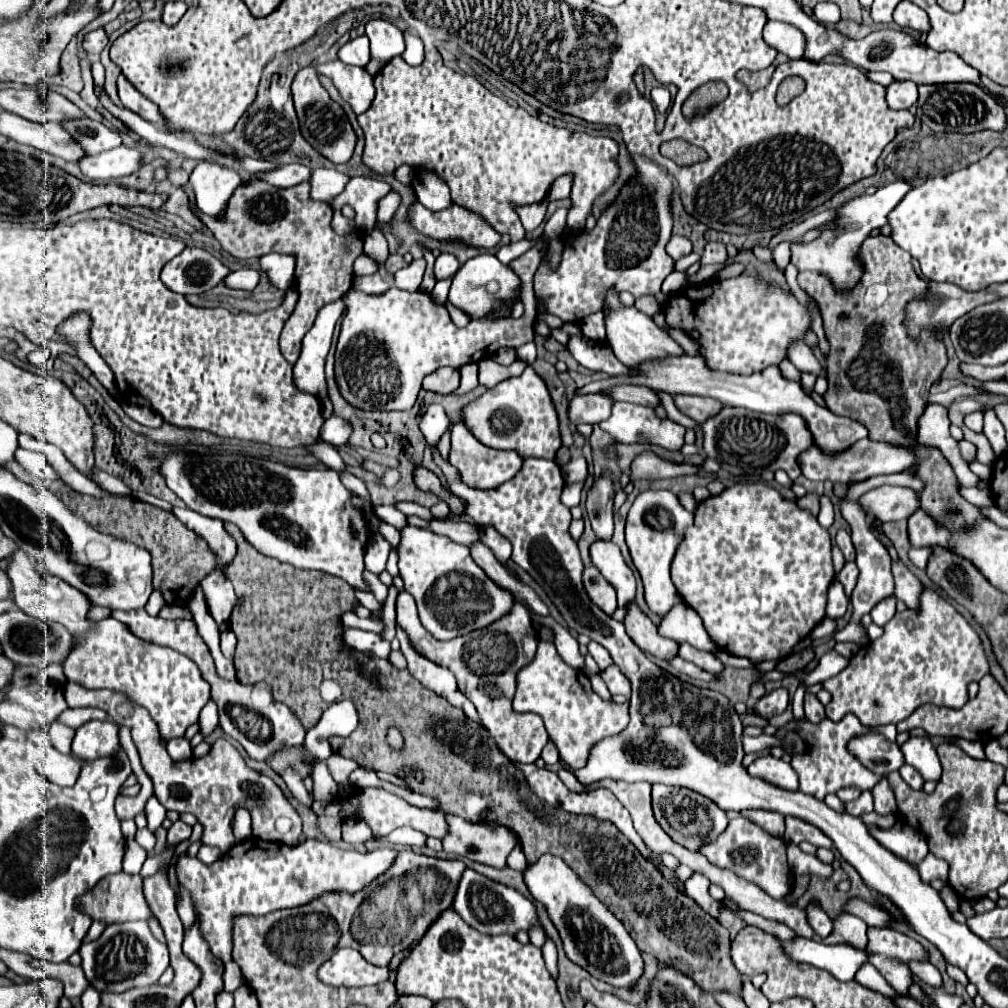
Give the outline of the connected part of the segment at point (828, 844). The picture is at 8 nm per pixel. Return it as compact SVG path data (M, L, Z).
M785 816L785 834L783 840L791 842L791 844L799 844L799 842L811 842L815 846L825 846L825 848L833 848L833 842L813 824L807 824L805 820L793 818L793 816Z

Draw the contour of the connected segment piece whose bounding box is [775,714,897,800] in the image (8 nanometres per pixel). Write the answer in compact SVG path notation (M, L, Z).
M845 714L839 722L833 722L831 718L823 718L819 724L803 720L789 720L785 726L781 726L775 734L783 742L783 750L791 756L791 766L799 776L799 790L805 794L811 794L819 800L823 800L827 794L835 794L841 788L855 786L857 790L871 790L875 782L879 780L877 774L871 774L867 766L863 766L855 754L849 752L847 744L851 738L859 738L865 734L883 734L889 738L889 742L895 742L897 730L893 724L887 726L865 726L859 722L855 714Z

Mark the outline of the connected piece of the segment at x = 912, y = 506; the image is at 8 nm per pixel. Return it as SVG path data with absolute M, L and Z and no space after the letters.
M879 486L865 492L859 500L865 516L873 516L877 522L891 522L909 518L919 508L919 494L911 488Z

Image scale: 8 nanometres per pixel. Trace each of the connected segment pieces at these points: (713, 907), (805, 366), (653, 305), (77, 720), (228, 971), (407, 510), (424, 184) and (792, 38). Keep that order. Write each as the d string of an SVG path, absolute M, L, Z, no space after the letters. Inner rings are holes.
M693 872L693 876L689 880L685 880L685 890L687 890L689 898L693 898L705 912L709 912L713 918L717 918L721 906L719 906L717 900L713 900L709 896L707 888L709 888L709 880L703 874Z
M791 342L789 350L787 350L787 358L791 360L791 364L795 364L795 368L805 370L805 372L813 372L813 374L821 374L821 362L813 356L813 352L809 350L809 346L805 342Z
M643 296L643 298L637 298L637 300L635 300L635 308L641 310L643 314L653 316L653 314L657 312L657 302L655 302L655 298L651 298L651 296Z
M67 708L61 712L57 722L65 722L65 726L77 728L89 720L105 720L105 718L107 718L107 714L97 708Z
M227 962L225 972L223 972L223 988L227 992L235 992L241 984L243 984L243 974L241 974L239 966L235 962Z
M399 502L395 504L395 507L399 509L401 512L403 512L406 516L418 516L420 518L423 518L427 521L435 518L430 509L425 508L417 503L414 502Z
M431 172L417 178L413 188L417 190L417 196L419 196L421 204L429 210L443 210L451 204L447 184L443 180L439 180L437 176L433 176Z
M769 20L763 30L763 38L769 46L773 46L777 52L783 52L791 60L803 58L805 52L805 34L797 30L795 26L789 26L787 22L775 22Z

